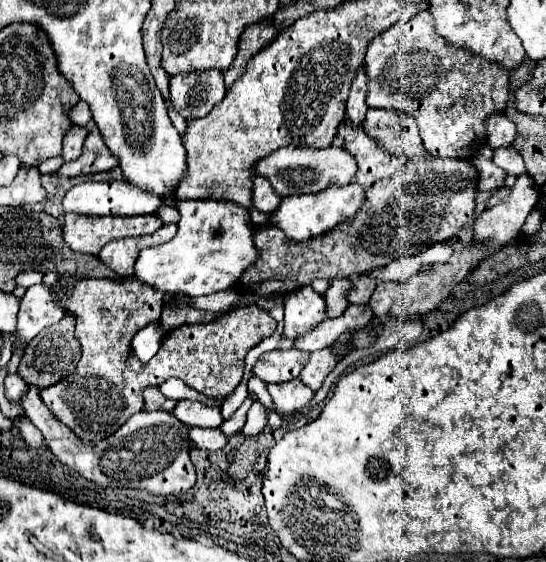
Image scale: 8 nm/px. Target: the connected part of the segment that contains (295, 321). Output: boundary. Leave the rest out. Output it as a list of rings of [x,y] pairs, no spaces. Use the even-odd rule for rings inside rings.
[[[299,288],[285,298],[285,330],[283,338],[299,338],[327,320],[327,300],[313,288]]]

